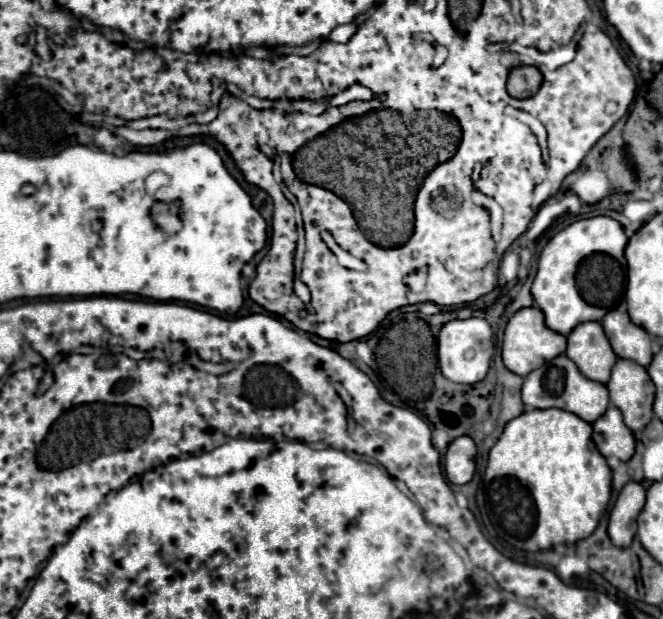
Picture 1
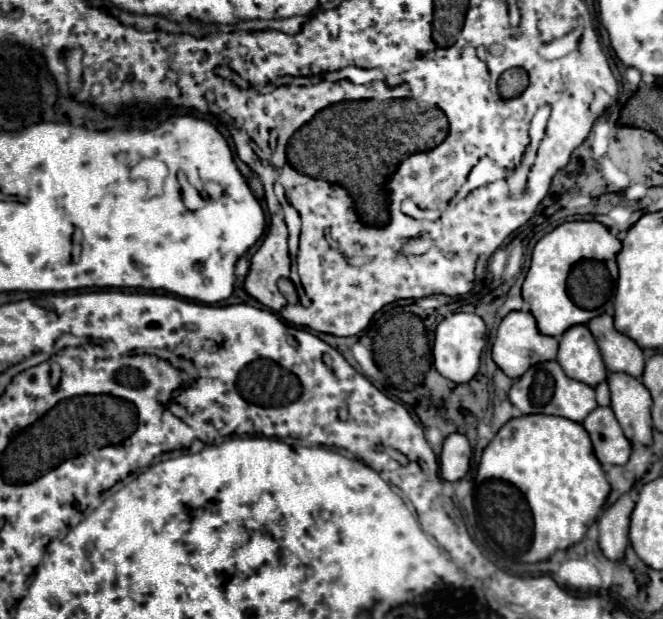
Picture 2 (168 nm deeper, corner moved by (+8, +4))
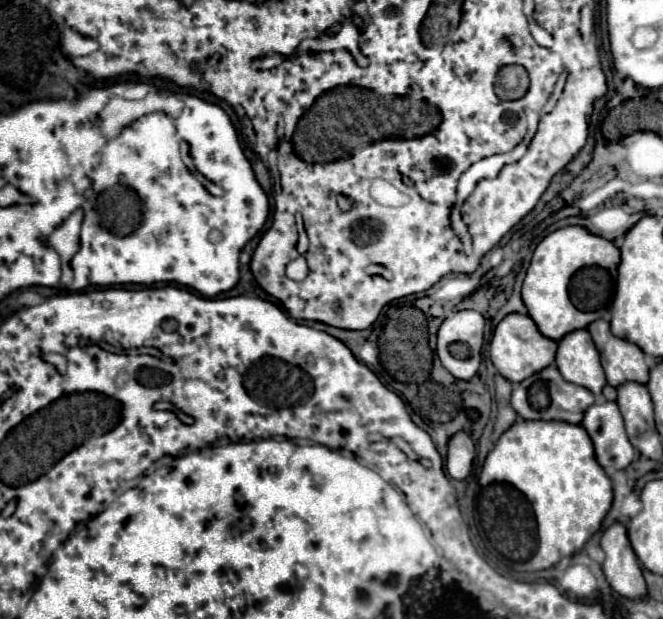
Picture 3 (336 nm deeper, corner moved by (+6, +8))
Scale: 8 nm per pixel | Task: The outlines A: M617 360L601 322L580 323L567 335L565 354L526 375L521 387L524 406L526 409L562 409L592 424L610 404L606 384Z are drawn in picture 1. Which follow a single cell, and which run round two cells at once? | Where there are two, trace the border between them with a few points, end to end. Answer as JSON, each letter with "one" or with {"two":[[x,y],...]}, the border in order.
{"A":{"two":[[564,354],[587,378],[605,385]]}}

